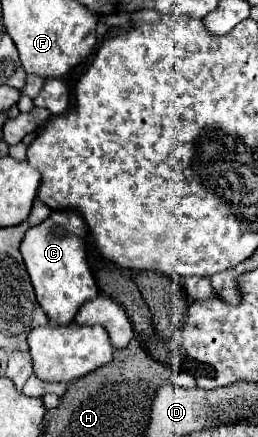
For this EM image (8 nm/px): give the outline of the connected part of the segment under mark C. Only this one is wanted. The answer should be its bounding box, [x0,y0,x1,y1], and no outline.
[20,211,98,325]

